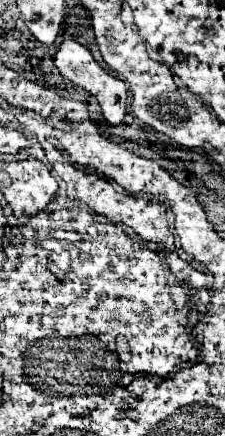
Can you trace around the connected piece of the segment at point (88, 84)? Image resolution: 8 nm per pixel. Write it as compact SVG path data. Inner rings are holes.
M63 40L63 44L59 46L59 50L57 50L57 54L55 54L55 66L57 66L57 70L63 74L63 78L67 78L69 82L73 82L75 86L81 86L83 90L91 92L91 94L97 98L97 102L101 104L103 116L105 116L105 120L107 120L109 124L113 124L113 126L121 124L121 120L123 120L123 116L125 116L125 108L127 108L127 104L125 104L125 102L127 102L125 82L119 80L119 78L115 78L113 74L105 72L105 70L95 62L95 58L91 56L91 52L89 52L85 46L77 44L75 40Z

